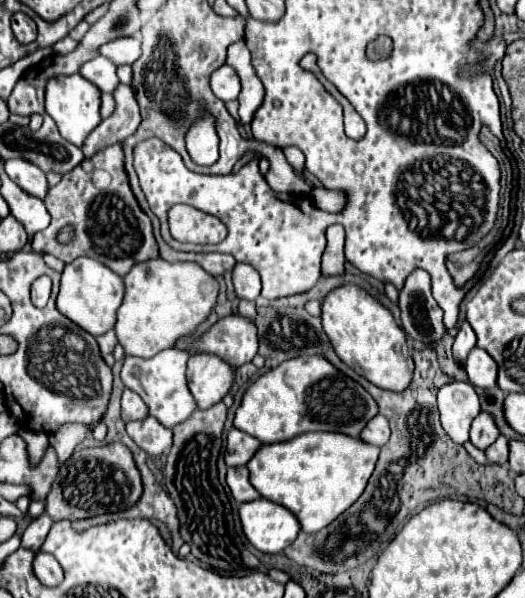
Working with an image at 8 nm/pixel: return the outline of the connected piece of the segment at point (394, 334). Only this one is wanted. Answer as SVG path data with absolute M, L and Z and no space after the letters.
M352 284L340 286L324 298L320 318L336 354L356 374L366 376L368 382L390 392L402 392L406 386L410 386L414 362L406 344L406 334L376 298Z

